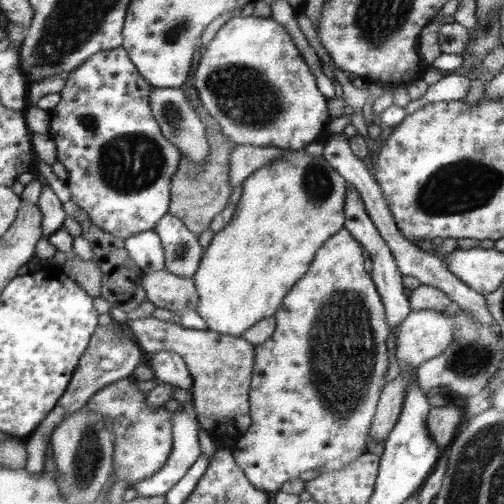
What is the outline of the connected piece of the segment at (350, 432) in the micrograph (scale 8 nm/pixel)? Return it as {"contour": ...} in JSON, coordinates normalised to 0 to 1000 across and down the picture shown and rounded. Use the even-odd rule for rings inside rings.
{"contour":[[[683,452],[663,470],[653,472],[623,510],[623,522],[615,526],[615,536],[573,575],[563,595],[558,599],[546,623],[548,649],[544,661],[524,681],[508,685],[504,692],[504,722],[500,728],[500,754],[496,764],[496,821],[498,843],[488,861],[482,861],[462,883],[458,893],[468,905],[472,925],[478,927],[494,946],[494,954],[512,970],[530,978],[554,972],[556,962],[563,962],[577,948],[591,946],[597,937],[611,933],[631,933],[633,940],[651,940],[665,933],[677,933],[706,917],[728,893],[726,873],[730,873],[732,851],[738,849],[740,829],[748,821],[750,794],[754,794],[770,738],[770,633],[764,629],[764,605],[758,599],[756,583],[748,577],[738,556],[738,546],[726,540],[722,520],[726,508],[712,492],[714,484],[702,476],[700,466]]]}

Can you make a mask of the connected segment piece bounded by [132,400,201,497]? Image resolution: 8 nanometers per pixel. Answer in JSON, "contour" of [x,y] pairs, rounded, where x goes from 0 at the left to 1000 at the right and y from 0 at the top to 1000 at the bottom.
{"contour":[[[385,794],[345,800],[343,897],[327,925],[290,952],[268,956],[262,968],[278,986],[327,984],[393,913],[399,901],[395,839],[387,825]]]}

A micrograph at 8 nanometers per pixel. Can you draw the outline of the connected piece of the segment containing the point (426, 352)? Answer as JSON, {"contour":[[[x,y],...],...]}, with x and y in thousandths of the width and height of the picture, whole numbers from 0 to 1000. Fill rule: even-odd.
{"contour":[[[815,619],[788,657],[786,710],[794,726],[831,722],[867,708],[899,677],[899,639],[877,619]]]}

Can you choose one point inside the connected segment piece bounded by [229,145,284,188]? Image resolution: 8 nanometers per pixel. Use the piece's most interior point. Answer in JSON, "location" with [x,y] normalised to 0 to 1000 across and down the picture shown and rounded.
{"location":[488,315]}

